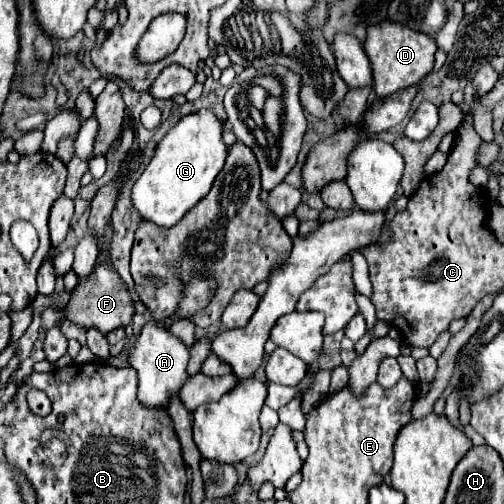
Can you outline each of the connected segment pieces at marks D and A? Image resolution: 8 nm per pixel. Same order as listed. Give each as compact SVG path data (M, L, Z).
M383 20L367 28L367 40L363 44L367 58L373 66L373 90L377 96L389 96L393 92L405 90L417 82L421 82L433 68L433 54L437 50L431 36L413 32L395 24L391 20Z
M149 322L143 326L141 336L135 342L135 348L129 352L129 362L139 374L139 392L137 398L145 408L159 408L167 410L173 396L179 396L183 384L189 380L187 364L189 364L189 348L177 338L167 332L167 328L159 326L157 322Z

